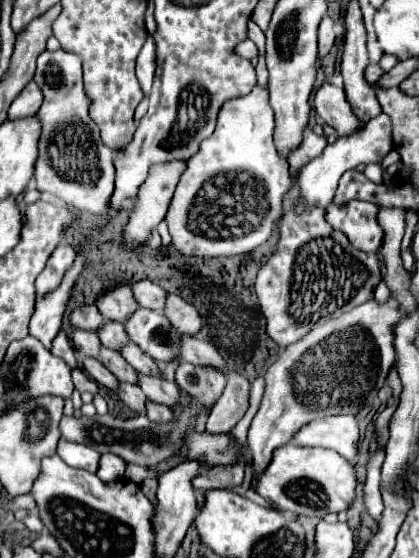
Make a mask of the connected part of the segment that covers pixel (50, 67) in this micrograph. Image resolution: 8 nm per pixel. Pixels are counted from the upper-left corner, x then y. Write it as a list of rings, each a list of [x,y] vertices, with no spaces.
[[[62,48],[56,52],[44,50],[42,56],[38,56],[34,80],[38,82],[40,90],[44,92],[44,104],[36,114],[42,120],[42,136],[40,136],[40,144],[38,144],[40,156],[36,160],[34,180],[36,180],[36,188],[42,194],[58,198],[58,200],[62,200],[68,206],[74,206],[78,210],[88,210],[92,214],[106,214],[112,210],[110,198],[114,192],[114,164],[112,164],[114,150],[110,150],[102,144],[98,126],[88,116],[88,98],[84,96],[84,90],[82,90],[80,66],[82,66],[82,58],[78,54],[66,52]]]

